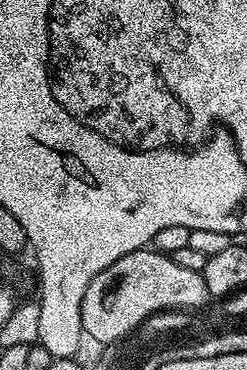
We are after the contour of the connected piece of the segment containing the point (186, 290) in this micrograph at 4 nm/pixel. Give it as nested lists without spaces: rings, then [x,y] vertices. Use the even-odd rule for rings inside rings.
[[[151,247],[139,248],[137,252],[118,258],[102,274],[98,274],[86,286],[86,298],[82,298],[82,326],[87,339],[97,340],[100,346],[111,345],[112,337],[120,335],[132,327],[136,320],[152,308],[164,304],[198,304],[209,302],[203,272],[185,270],[172,261],[171,255],[153,250]]]

